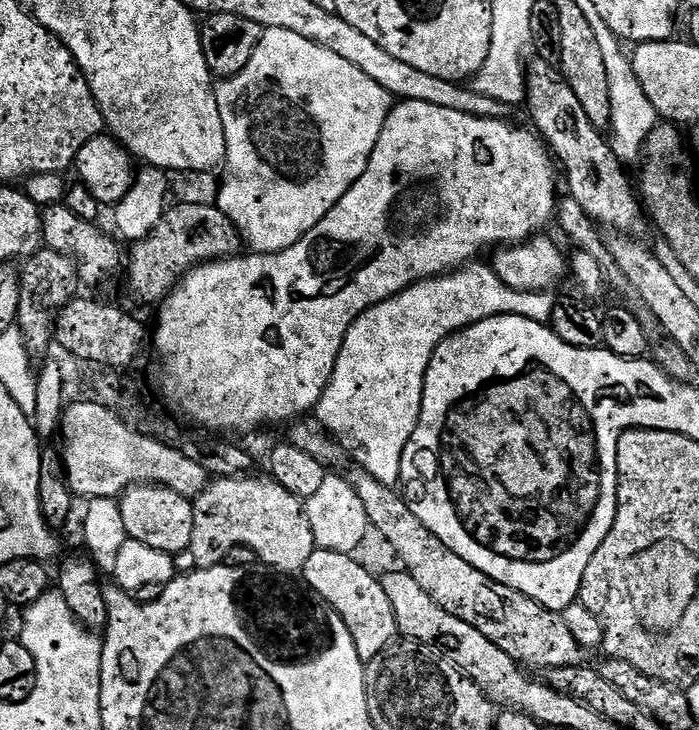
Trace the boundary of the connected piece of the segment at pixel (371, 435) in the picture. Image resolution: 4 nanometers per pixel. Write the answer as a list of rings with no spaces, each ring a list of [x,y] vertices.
[[[473,262],[465,264],[463,268],[449,272],[443,276],[430,276],[426,280],[419,280],[416,284],[411,284],[406,290],[402,290],[397,296],[391,296],[386,302],[382,302],[378,306],[374,306],[370,310],[366,310],[355,322],[350,326],[350,330],[346,334],[346,338],[340,347],[340,353],[336,359],[336,365],[332,371],[330,382],[326,386],[326,390],[322,394],[322,398],[316,404],[314,409],[315,419],[320,421],[331,436],[334,436],[338,443],[348,451],[349,457],[359,467],[366,469],[371,476],[378,478],[378,482],[389,486],[400,484],[400,471],[402,470],[402,454],[406,450],[406,446],[410,442],[410,438],[416,429],[416,423],[420,417],[420,407],[422,406],[422,398],[424,397],[424,379],[426,378],[426,370],[430,366],[430,358],[434,354],[434,350],[445,338],[452,336],[456,332],[461,332],[464,328],[469,328],[471,324],[477,324],[483,320],[489,320],[495,316],[524,316],[528,320],[533,320],[539,324],[548,324],[552,318],[552,310],[554,300],[548,292],[519,292],[511,288],[498,278],[498,274],[487,264],[481,262]]]

